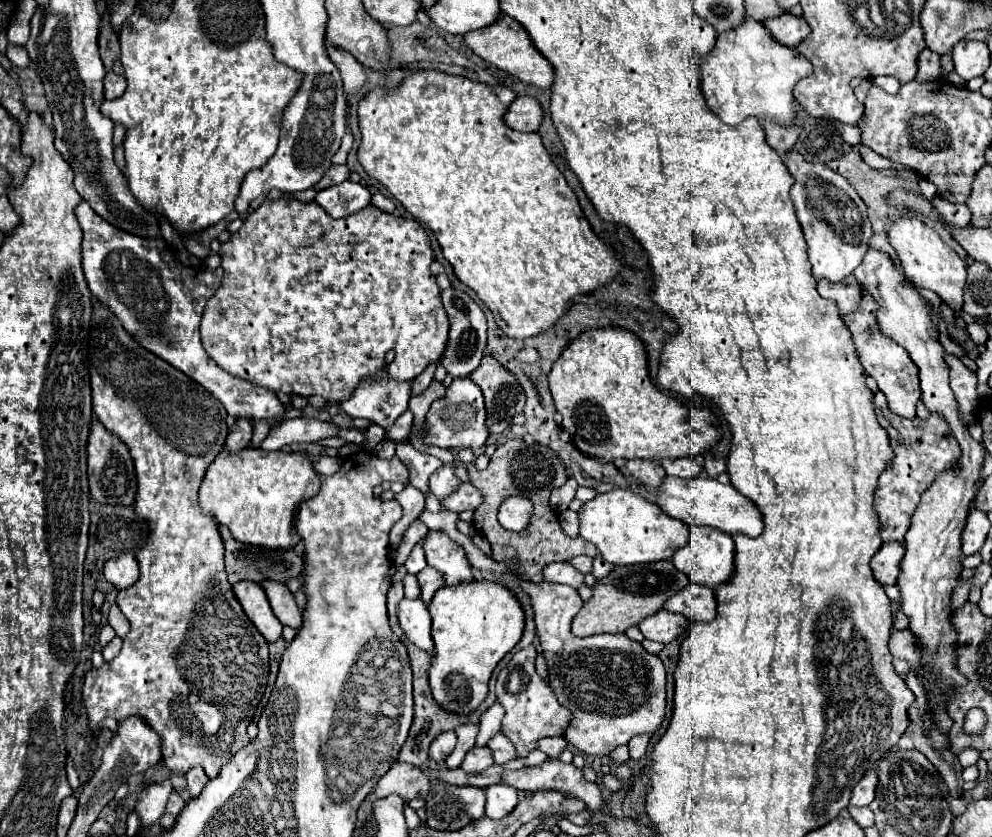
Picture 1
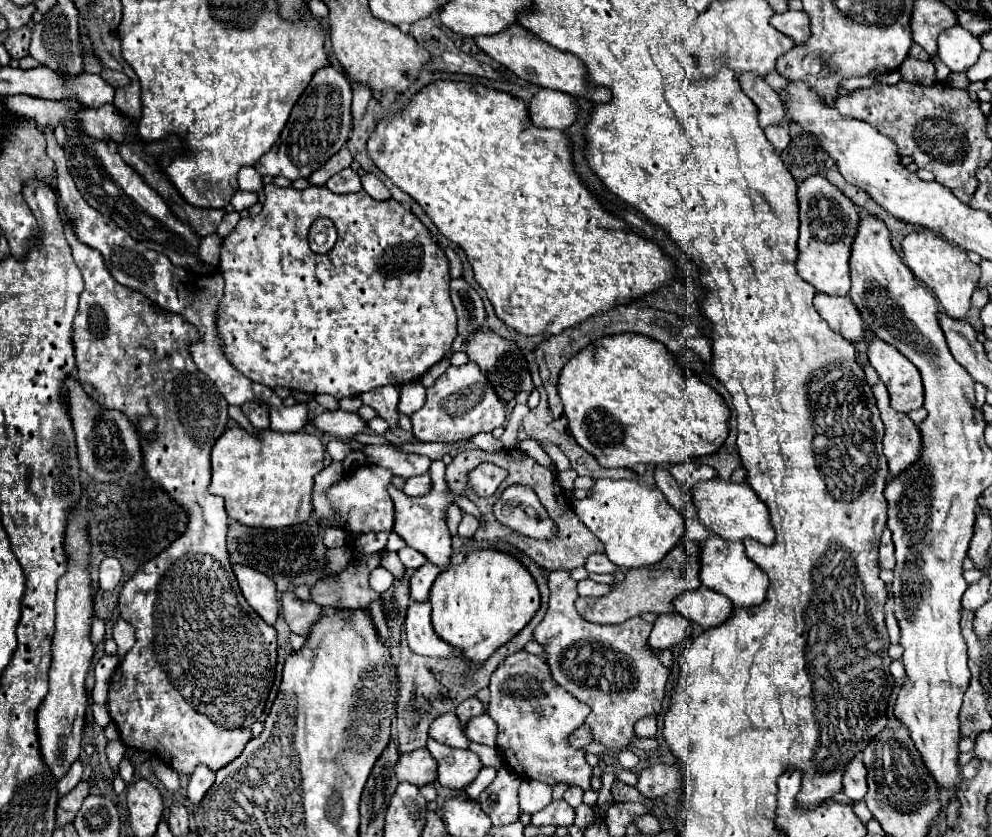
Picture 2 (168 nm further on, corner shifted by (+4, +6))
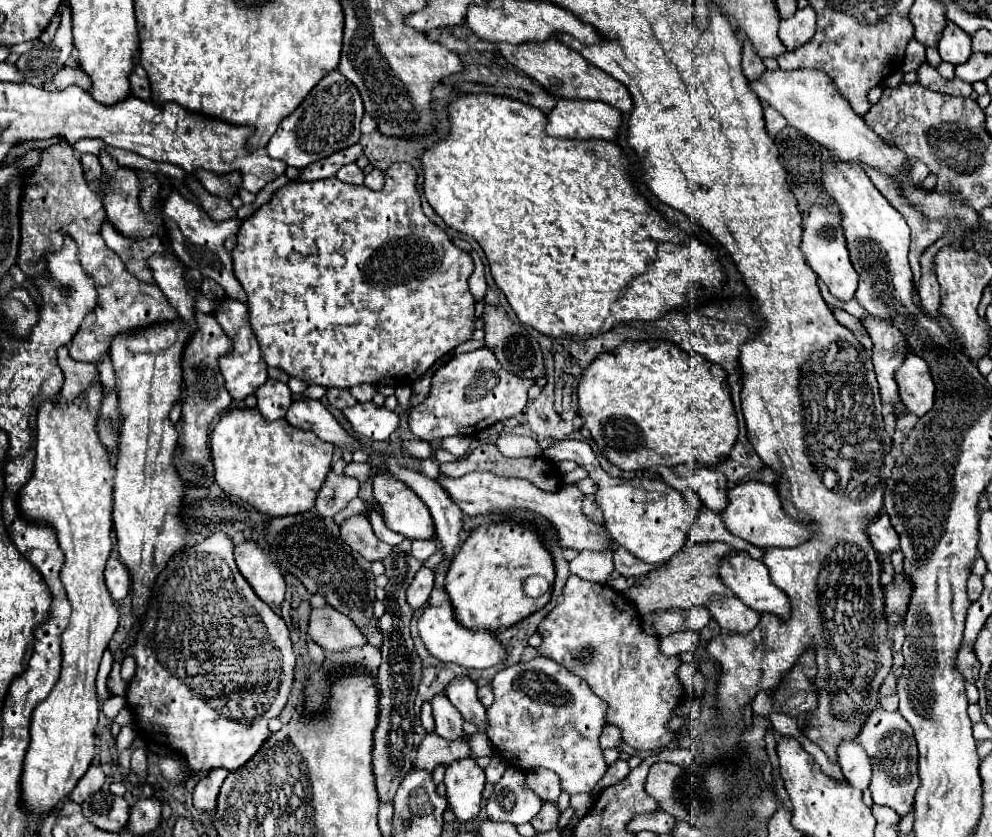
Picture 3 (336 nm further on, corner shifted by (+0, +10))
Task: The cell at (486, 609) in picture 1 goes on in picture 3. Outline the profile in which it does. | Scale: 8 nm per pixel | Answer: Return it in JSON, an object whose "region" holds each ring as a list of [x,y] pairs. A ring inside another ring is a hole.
{"region":[[[500,521],[480,525],[468,535],[446,573],[446,591],[464,627],[500,631],[502,627],[512,627],[550,601],[550,593],[538,599],[524,593],[522,585],[530,575],[554,579],[554,559],[544,545],[544,535],[528,523]]]}

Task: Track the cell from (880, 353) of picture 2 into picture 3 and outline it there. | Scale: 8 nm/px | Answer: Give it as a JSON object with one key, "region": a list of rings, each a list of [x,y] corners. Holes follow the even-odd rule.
{"region":[[[910,353],[906,363],[896,371],[896,381],[900,387],[900,401],[906,405],[908,413],[914,413],[916,417],[926,415],[934,405],[936,391],[928,363]]]}

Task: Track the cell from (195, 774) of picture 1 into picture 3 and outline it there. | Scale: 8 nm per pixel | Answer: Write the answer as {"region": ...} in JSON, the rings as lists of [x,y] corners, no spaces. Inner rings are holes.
{"region":[[[210,769],[208,773],[202,775],[202,779],[198,781],[198,785],[194,787],[194,793],[192,793],[192,801],[198,811],[204,811],[204,813],[216,811],[218,791],[220,791],[226,775],[228,775],[226,769]]]}

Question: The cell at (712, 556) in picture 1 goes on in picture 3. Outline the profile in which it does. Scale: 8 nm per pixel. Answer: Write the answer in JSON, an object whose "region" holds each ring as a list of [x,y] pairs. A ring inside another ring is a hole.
{"region":[[[730,553],[720,567],[720,577],[724,581],[724,585],[734,591],[734,595],[748,607],[752,607],[754,611],[760,613],[772,613],[776,617],[780,617],[782,621],[786,621],[790,617],[790,599],[786,593],[782,593],[770,579],[768,567],[762,561],[752,559],[748,553]]]}

